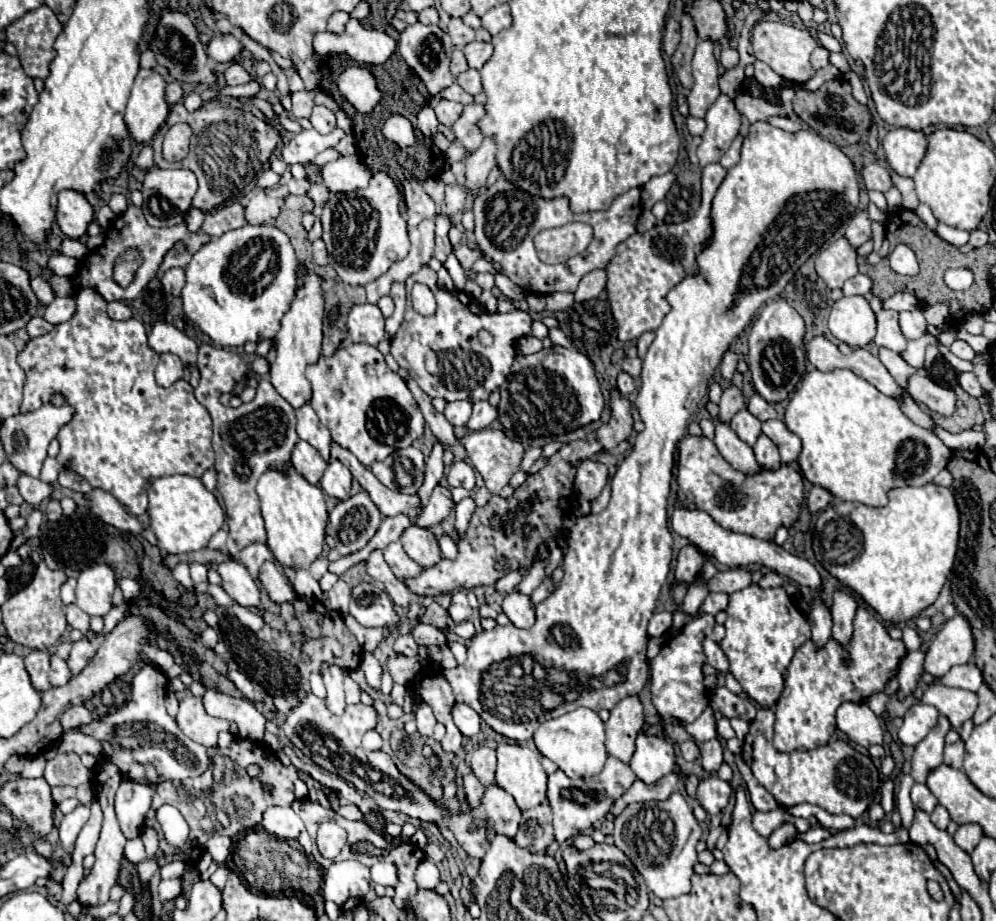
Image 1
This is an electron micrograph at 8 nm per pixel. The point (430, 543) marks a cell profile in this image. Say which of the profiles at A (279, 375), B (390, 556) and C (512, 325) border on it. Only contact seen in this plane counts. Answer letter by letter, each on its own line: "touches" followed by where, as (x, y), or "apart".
A: apart
B: touches (409, 555)
C: apart

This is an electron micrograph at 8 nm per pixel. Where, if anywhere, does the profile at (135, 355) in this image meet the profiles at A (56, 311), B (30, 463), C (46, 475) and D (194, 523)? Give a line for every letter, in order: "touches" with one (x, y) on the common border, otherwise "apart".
A: touches (73, 314)
B: touches (70, 419)
C: touches (59, 462)
D: touches (162, 477)

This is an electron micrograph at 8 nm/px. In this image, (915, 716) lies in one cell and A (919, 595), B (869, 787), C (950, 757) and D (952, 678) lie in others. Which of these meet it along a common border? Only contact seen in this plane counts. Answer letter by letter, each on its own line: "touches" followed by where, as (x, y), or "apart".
A: apart
B: apart
C: apart
D: apart

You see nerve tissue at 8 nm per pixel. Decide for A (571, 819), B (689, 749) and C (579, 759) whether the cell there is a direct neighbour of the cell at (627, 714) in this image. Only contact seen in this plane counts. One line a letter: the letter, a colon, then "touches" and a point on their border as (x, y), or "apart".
A: touches (618, 759)
B: apart
C: touches (604, 740)

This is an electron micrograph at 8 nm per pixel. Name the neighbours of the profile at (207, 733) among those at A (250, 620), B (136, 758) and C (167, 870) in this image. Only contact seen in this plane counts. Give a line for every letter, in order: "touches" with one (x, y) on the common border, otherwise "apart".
A: apart
B: touches (187, 735)
C: apart

